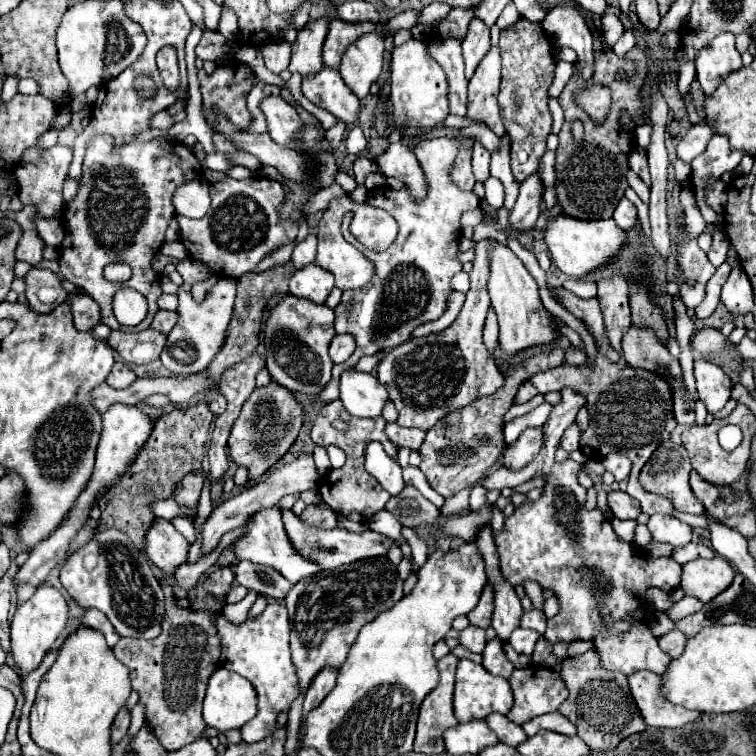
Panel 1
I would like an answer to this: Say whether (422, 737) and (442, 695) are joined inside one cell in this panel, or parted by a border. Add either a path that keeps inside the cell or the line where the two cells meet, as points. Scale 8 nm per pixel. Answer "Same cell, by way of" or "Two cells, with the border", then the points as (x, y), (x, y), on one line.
Same cell, by way of (428, 715)

